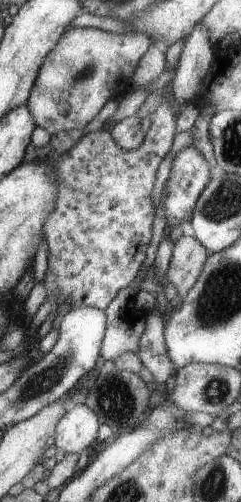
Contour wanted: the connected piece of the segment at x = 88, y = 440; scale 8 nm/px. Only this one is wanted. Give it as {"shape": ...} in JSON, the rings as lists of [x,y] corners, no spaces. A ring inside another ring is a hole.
{"shape":[[[76,404],[56,425],[55,447],[65,454],[82,453],[97,441],[99,418],[85,404]]]}

